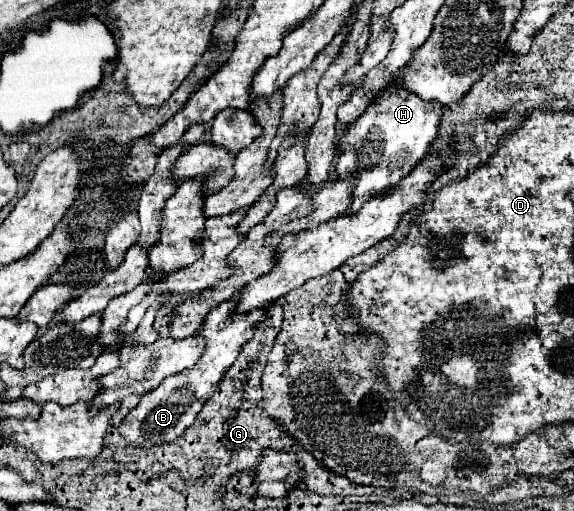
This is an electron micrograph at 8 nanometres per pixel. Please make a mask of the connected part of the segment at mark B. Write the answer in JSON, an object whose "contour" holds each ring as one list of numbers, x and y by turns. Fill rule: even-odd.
{"contour":[[236,293,236,297,232,297,232,301,220,303,206,317,202,329,198,331,198,335,206,343,206,351,198,359,198,363,190,369,184,369,182,373,176,373,174,377,166,377,164,383,160,383,154,391,146,393,144,399,140,401,140,405,124,417,124,421,120,425,120,433,128,443,138,443,142,447,148,447,158,441,172,441,172,439,180,437,188,425,194,423,198,411,210,399,214,385,222,381,224,373,236,361,242,345,252,339,254,327,266,317,266,307,252,309,250,313,244,313,244,315,236,313,238,301,240,301,240,293]]}

